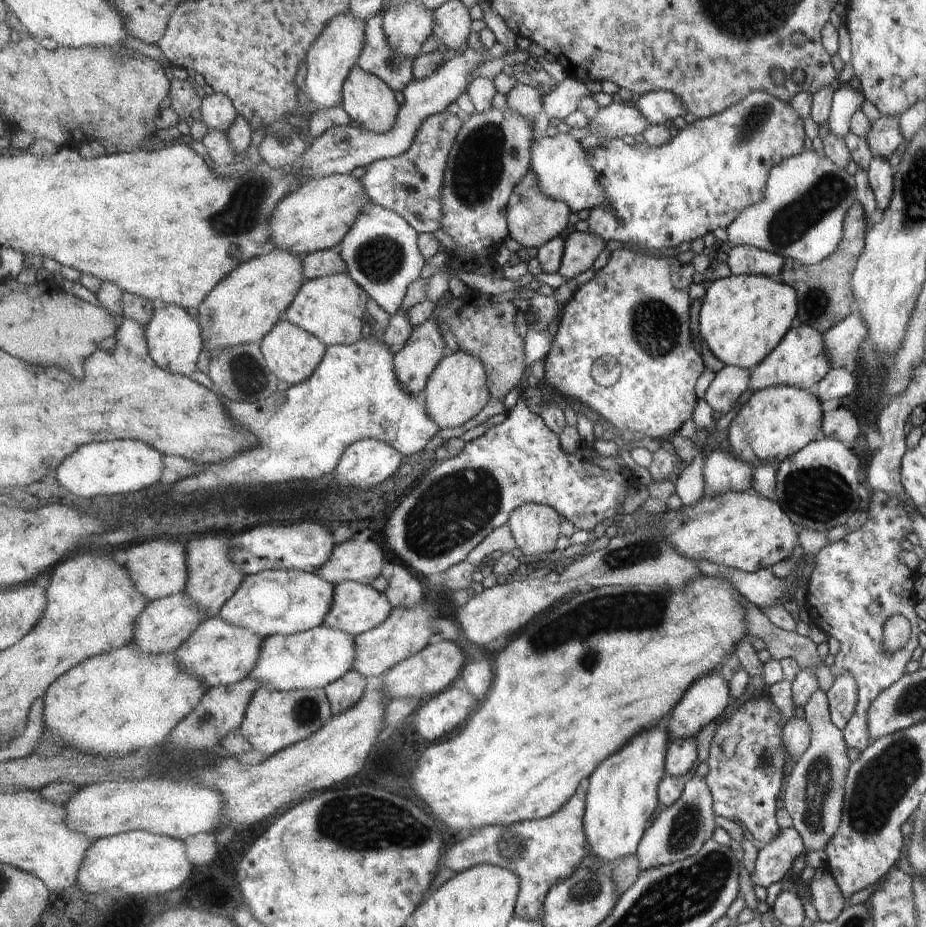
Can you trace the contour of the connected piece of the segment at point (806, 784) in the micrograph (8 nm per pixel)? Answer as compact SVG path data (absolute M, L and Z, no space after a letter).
M821 690L809 696L803 704L803 718L809 724L811 738L805 752L795 764L788 767L788 778L782 789L783 809L792 820L792 827L799 834L802 845L807 852L823 850L829 838L835 834L839 826L840 812L843 802L843 788L846 772L850 762L847 758L846 746L841 731L831 724L826 696Z

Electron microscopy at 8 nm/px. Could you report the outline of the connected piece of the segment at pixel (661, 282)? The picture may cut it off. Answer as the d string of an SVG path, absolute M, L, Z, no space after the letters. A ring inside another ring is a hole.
M629 248L615 249L609 253L609 258L606 265L597 271L594 277L582 285L580 289L575 292L571 300L564 305L562 310L561 320L558 325L558 331L555 335L553 348L551 352L545 358L545 383L546 387L550 390L555 390L557 393L557 399L559 396L565 396L565 398L571 398L591 408L594 412L597 412L604 420L613 424L619 431L628 430L629 432L639 432L649 436L649 438L656 438L659 441L664 439L670 439L675 437L679 428L683 426L685 420L692 418L695 408L698 405L697 392L695 392L695 384L697 380L701 378L703 370L707 370L707 362L703 362L701 354L695 350L693 346L693 336L691 336L691 302L690 286L693 284L693 278L695 278L695 266L693 264L681 264L677 257L667 258L667 256L653 256L653 254L641 254L637 250L629 250ZM603 356L613 356L621 366L621 373L617 381L610 387L603 387L597 384L593 380L591 372L593 370L593 364L597 358L603 358Z

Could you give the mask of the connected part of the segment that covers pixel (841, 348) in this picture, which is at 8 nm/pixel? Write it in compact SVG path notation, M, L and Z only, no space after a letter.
M854 310L822 335L824 350L828 351L829 368L839 368L843 366L844 357L856 350L859 342L868 338L867 324Z

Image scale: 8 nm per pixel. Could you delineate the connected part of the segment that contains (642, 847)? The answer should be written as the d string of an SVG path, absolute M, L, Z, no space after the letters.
M692 773L683 796L669 808L663 808L654 817L638 848L639 870L653 870L659 866L669 866L695 856L711 839L713 832L713 812L711 812L711 792L703 782L704 776Z

